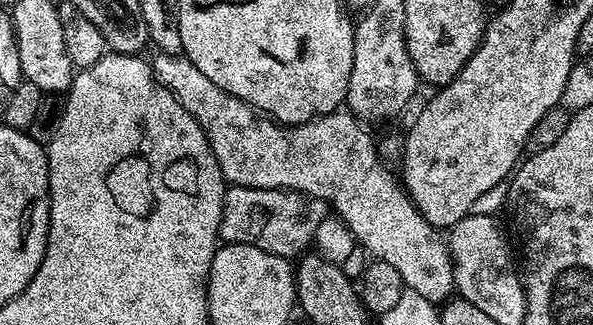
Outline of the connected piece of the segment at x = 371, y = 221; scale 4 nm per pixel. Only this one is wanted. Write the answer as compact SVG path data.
M154 52L151 57L153 78L169 92L177 102L199 123L215 159L219 163L221 173L229 185L242 185L256 189L293 189L297 193L306 193L308 197L318 197L332 212L347 223L353 232L353 238L358 246L366 249L370 258L391 263L399 275L403 275L406 289L419 291L423 299L434 303L444 303L450 300L454 292L453 259L444 240L441 241L433 226L425 222L425 216L414 208L412 201L393 182L388 171L384 169L375 141L368 137L361 128L362 122L348 111L325 113L322 117L314 117L312 121L302 125L284 126L276 121L259 115L246 101L241 101L235 95L215 87L191 59L184 55Z

